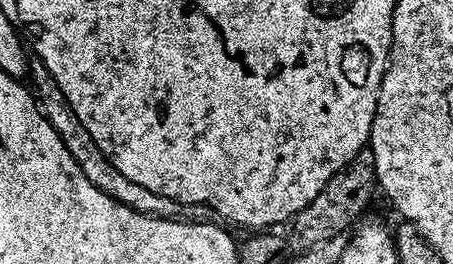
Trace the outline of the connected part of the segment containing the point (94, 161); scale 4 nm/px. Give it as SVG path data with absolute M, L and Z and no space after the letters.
M35 60L30 63L29 78L30 81L35 81L33 93L39 110L49 120L49 124L53 124L53 128L61 136L65 148L69 148L69 156L73 156L73 160L77 160L77 168L81 168L81 172L85 172L85 177L89 180L89 184L93 184L93 188L101 188L101 192L105 192L105 196L125 204L125 208L133 208L133 212L141 212L154 218L173 218L177 222L210 223L212 221L213 212L208 206L178 202L169 196L149 192L149 188L145 188L142 184L133 184L133 180L129 180L122 172L117 172L117 168L113 168L113 164L103 155L101 148L97 148L93 136L89 136L89 132L85 132L85 124L81 124L81 120L77 120L73 108L63 98L61 88L53 80L51 73L43 67L42 62Z

